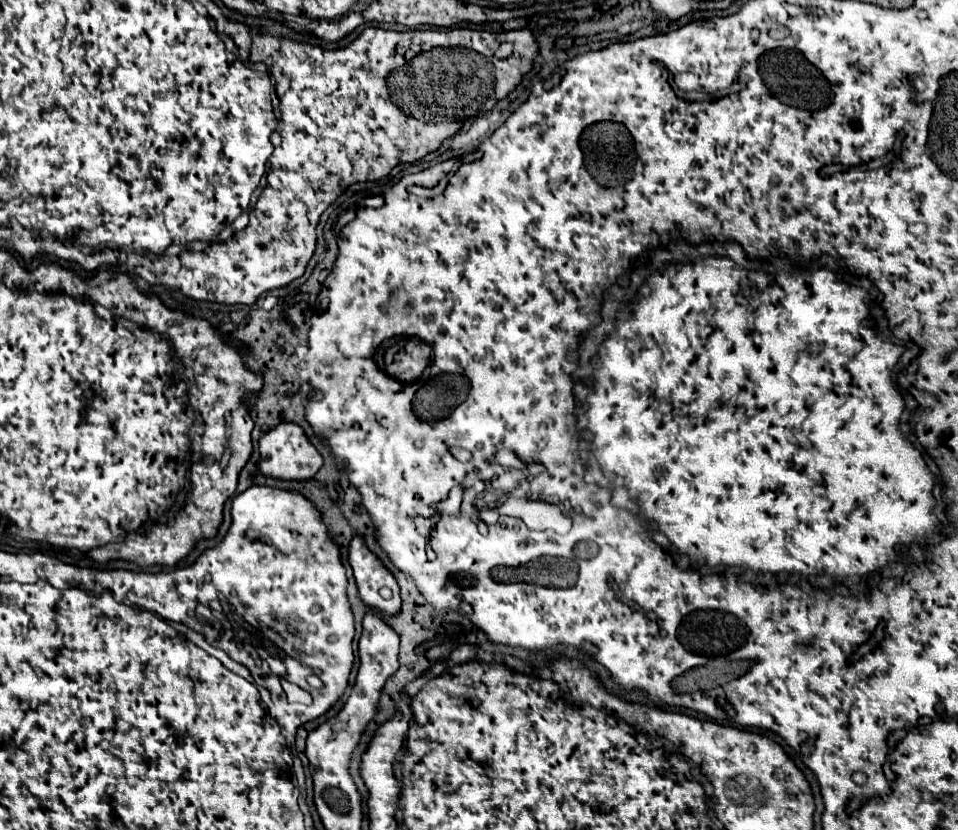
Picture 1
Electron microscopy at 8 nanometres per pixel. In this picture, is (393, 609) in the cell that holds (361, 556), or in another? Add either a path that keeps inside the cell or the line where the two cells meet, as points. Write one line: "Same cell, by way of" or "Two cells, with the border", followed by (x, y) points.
Same cell, by way of (367, 595)

